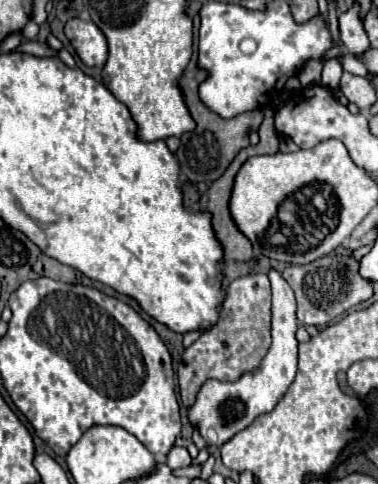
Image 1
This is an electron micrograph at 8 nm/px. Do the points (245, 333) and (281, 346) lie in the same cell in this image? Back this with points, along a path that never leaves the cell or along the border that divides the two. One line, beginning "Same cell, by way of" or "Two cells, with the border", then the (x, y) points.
Two cells, with the border (242, 374), (258, 368), (261, 360), (269, 351), (272, 342), (272, 332), (270, 331), (272, 329), (272, 301)

